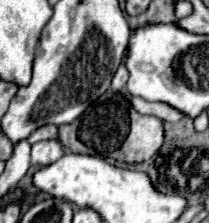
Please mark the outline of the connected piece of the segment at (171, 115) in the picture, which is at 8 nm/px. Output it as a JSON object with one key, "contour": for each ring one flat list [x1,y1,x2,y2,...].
{"contour":[[128,95,128,97,130,97,130,101,132,101,132,105,134,105,134,109,138,113,154,115,154,117,158,117,162,121,170,121,170,123,176,123,176,121,180,121,184,117,182,111,176,111,174,107,170,107,166,103,150,103,150,101,144,101,140,97,132,97,132,95]]}

